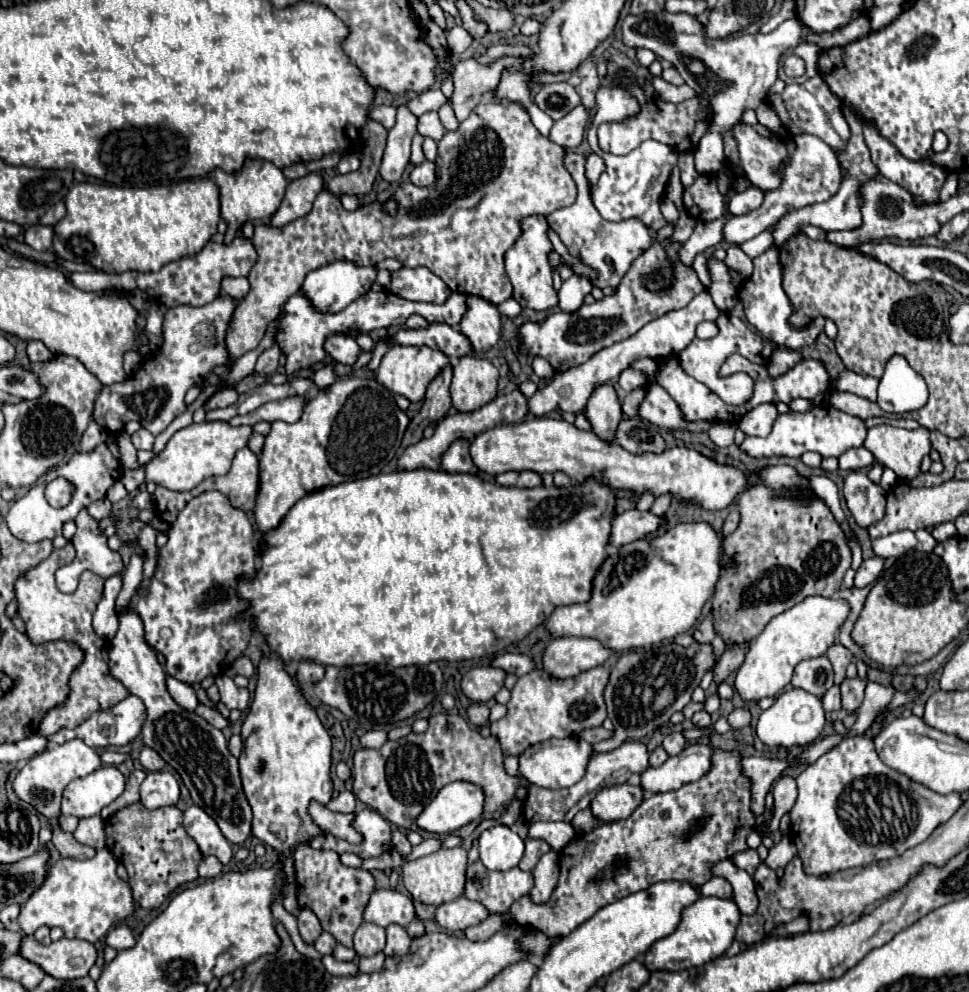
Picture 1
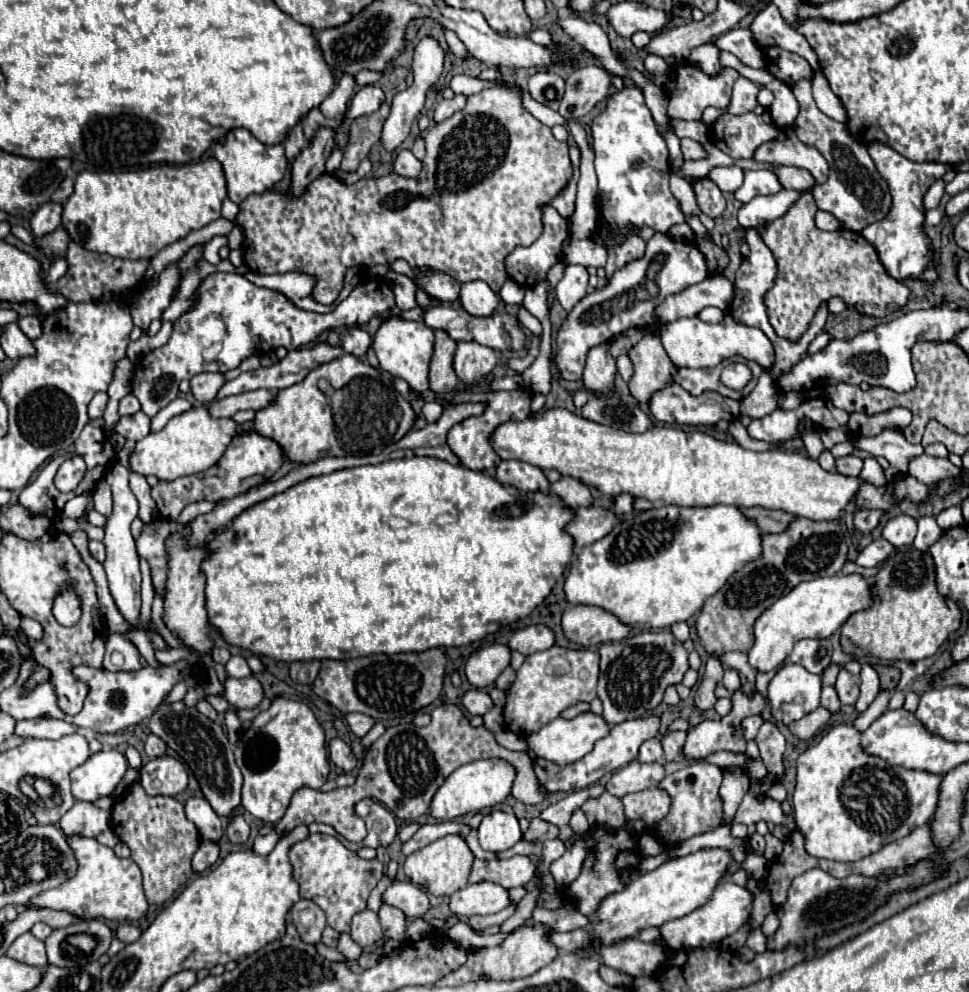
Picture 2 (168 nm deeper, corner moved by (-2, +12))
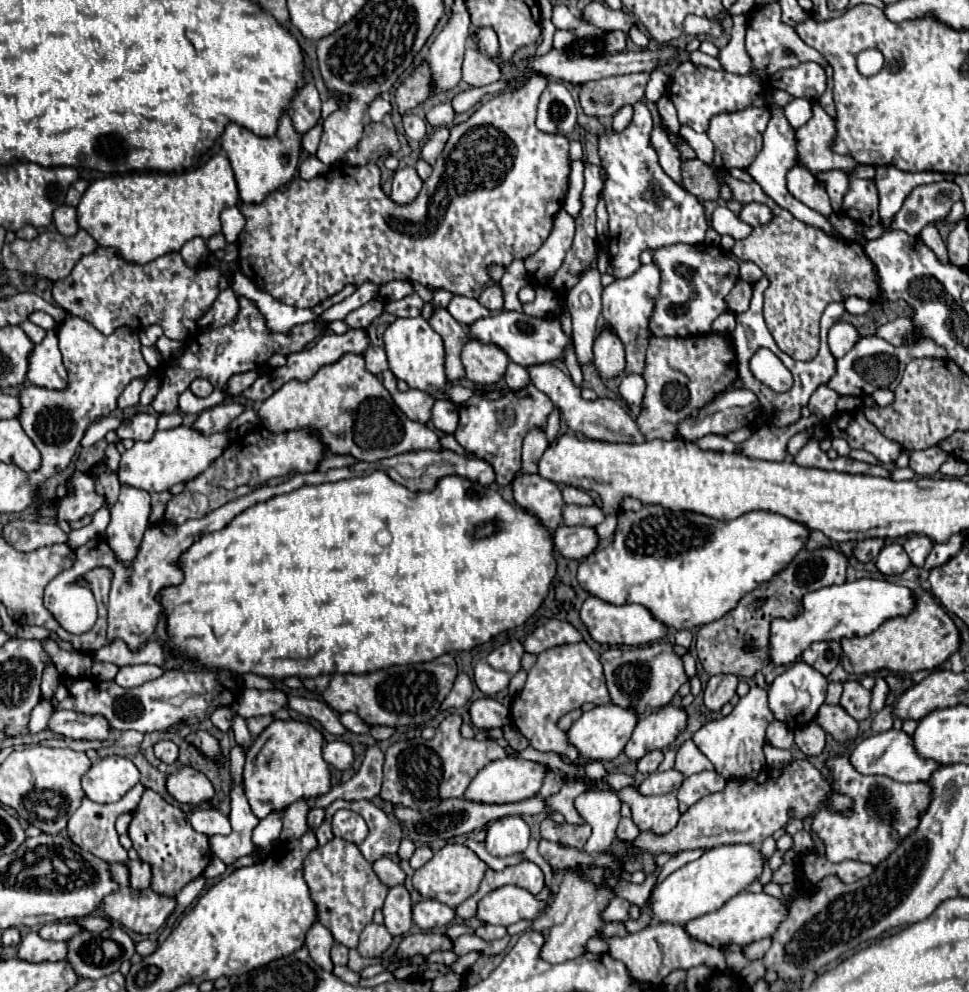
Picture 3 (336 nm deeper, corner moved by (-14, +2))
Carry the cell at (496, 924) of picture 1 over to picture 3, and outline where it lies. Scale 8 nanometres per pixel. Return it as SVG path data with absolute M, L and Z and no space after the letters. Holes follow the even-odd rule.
M484 924L484 926L478 926L474 930L476 936L480 936L482 940L498 940L502 936L506 936L506 928L504 926L492 926L492 924Z

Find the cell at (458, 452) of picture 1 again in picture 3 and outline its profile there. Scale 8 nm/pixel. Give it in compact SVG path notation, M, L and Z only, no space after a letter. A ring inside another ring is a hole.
M528 384L520 390L500 388L500 398L496 398L496 400L484 398L484 392L486 392L486 388L476 388L474 396L468 398L464 404L460 404L460 408L458 408L460 424L454 432L454 438L468 452L490 462L496 472L496 482L500 486L506 486L506 484L510 484L508 480L512 480L520 470L518 468L520 466L520 448L522 448L524 436L534 426L546 428L546 418L554 410L554 404L534 384Z

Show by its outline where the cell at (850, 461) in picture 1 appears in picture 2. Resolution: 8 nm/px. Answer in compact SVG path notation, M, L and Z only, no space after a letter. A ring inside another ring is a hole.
M892 430L880 432L878 436L872 436L872 438L858 436L858 440L852 440L852 444L854 448L864 450L872 456L884 456L890 462L888 480L906 474L910 458L924 453L924 447L921 444L910 444L900 432L892 432Z

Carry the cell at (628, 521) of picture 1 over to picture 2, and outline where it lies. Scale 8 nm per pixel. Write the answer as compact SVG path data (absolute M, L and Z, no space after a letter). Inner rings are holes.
M602 506L578 508L576 518L568 524L566 532L574 538L576 546L588 546L608 536L614 530L614 524L618 524L618 520L620 516L616 512Z

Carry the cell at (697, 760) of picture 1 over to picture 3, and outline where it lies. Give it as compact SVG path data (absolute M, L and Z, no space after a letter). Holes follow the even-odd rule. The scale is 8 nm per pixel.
M752 686L750 692L740 698L740 702L734 706L734 710L720 718L704 724L694 734L694 744L700 748L702 754L708 756L708 760L714 764L718 774L724 778L736 778L736 780L750 780L756 778L764 766L766 758L762 752L762 746L766 742L766 728L774 720L770 708L768 708L768 694L764 688Z

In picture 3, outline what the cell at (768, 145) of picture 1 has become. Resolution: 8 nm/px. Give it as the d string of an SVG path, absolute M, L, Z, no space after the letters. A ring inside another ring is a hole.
M750 106L740 112L730 112L730 114L716 114L714 118L710 118L710 126L706 134L714 144L712 164L716 168L726 168L726 170L730 168L746 170L754 162L756 154L762 150L762 132L766 130L768 118L770 118L770 110L756 108L756 106Z

